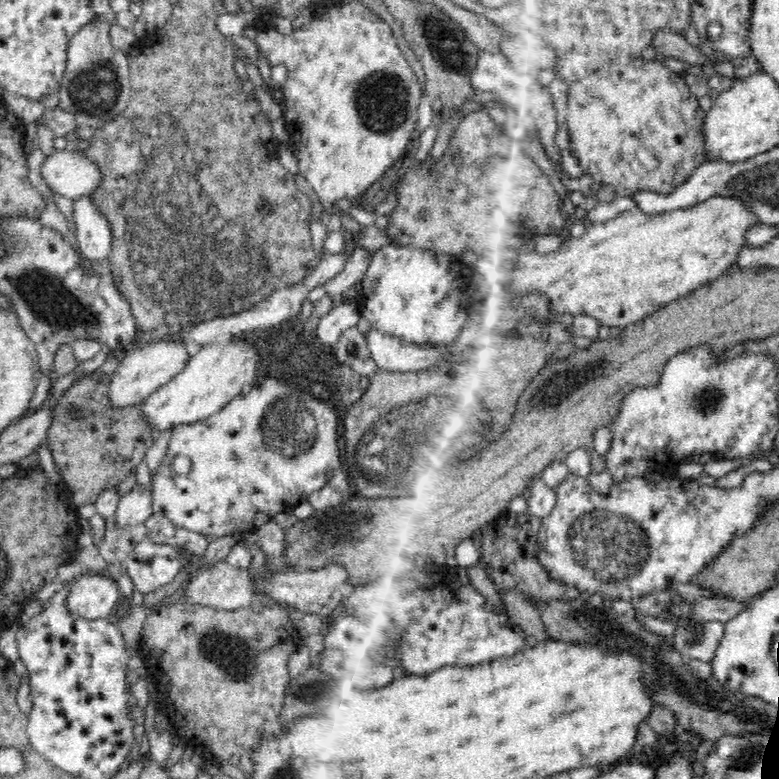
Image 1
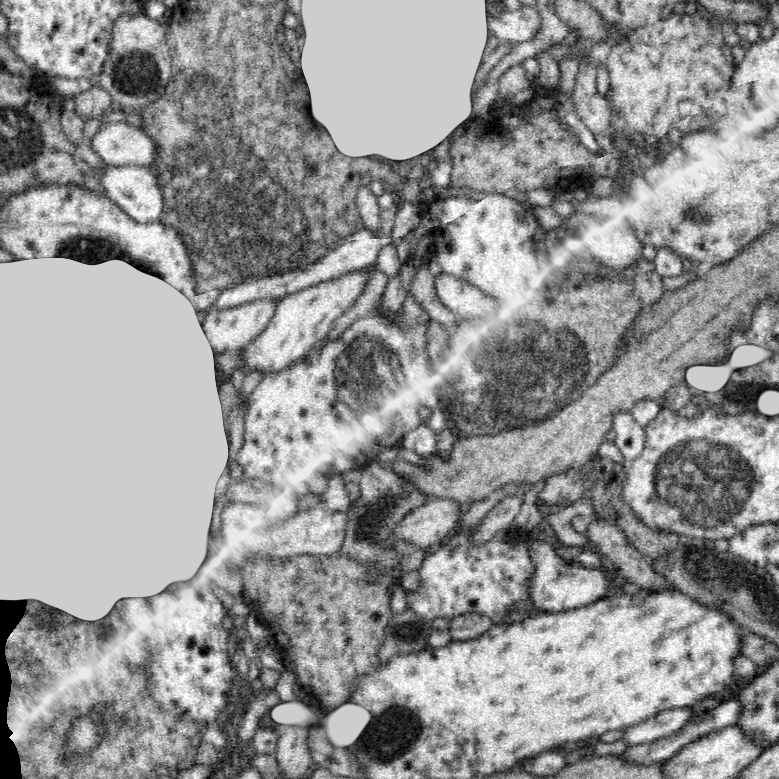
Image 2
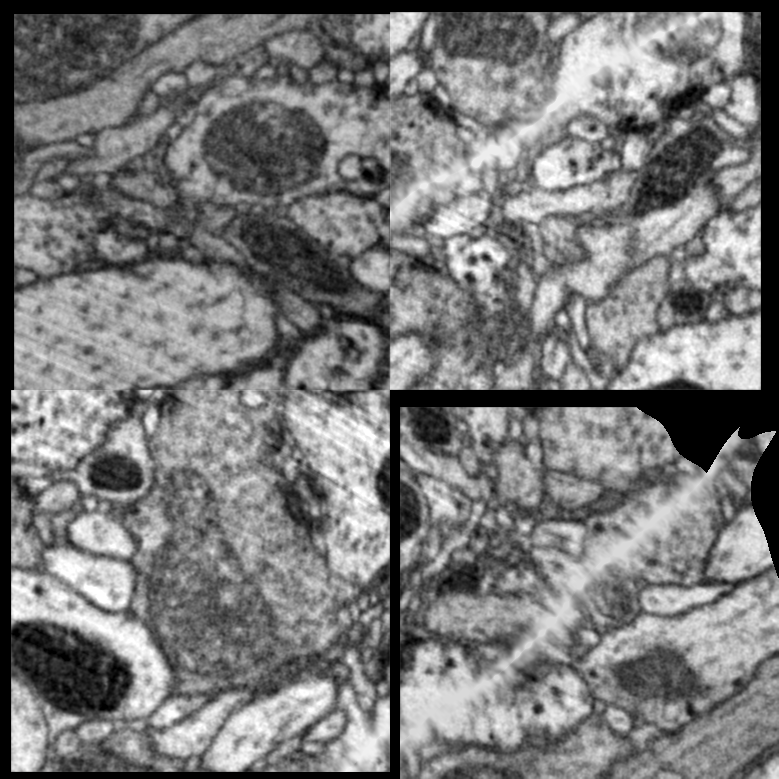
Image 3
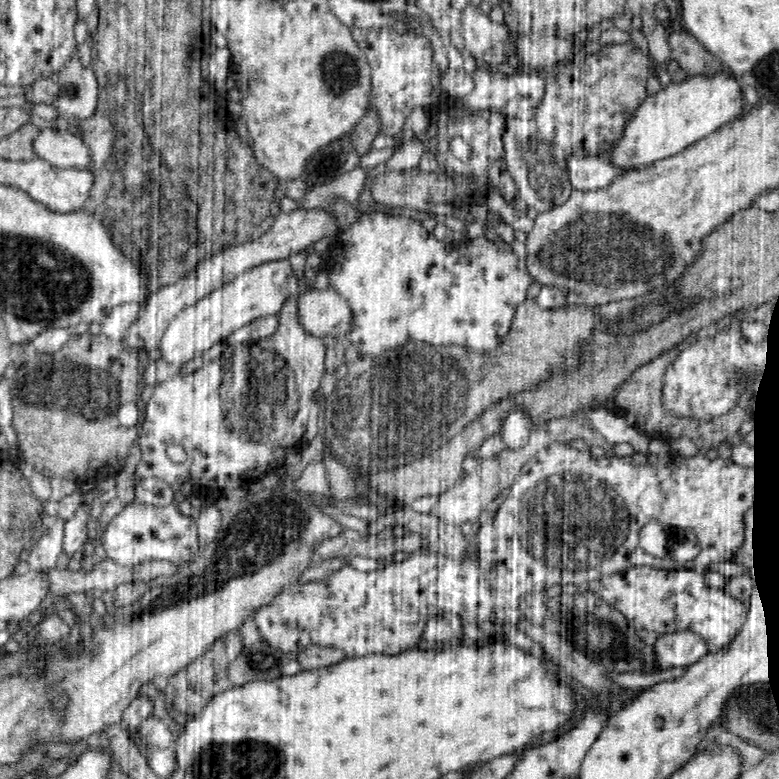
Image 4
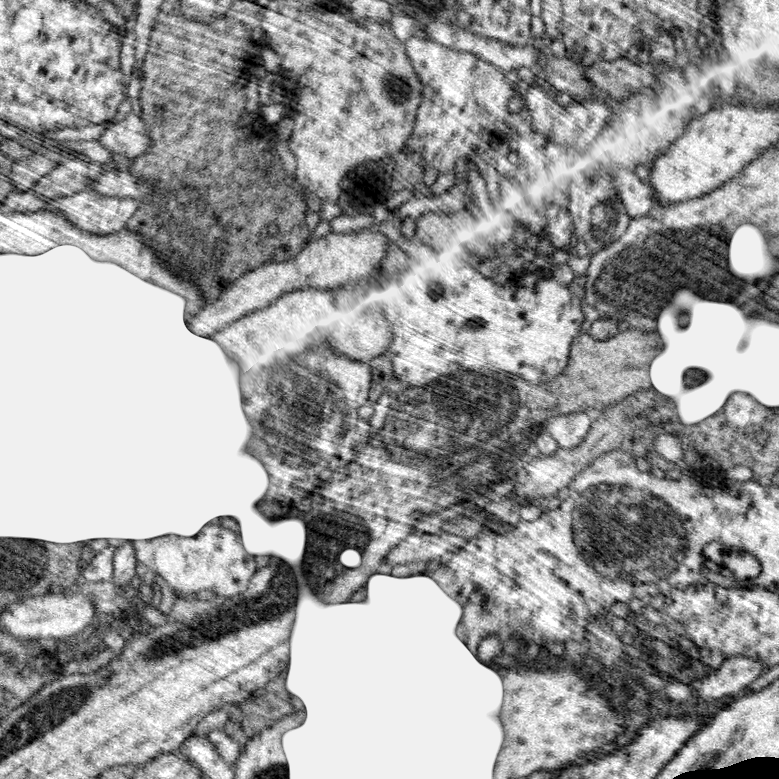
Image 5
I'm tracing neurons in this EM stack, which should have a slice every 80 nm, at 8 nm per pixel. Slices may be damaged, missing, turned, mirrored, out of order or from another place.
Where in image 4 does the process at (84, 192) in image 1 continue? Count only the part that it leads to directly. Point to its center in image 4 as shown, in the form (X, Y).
(64, 150)

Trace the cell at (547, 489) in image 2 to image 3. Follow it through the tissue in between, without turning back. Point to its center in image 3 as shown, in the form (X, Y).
(116, 146)

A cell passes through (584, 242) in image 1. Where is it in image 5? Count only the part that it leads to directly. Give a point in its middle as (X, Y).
(692, 264)

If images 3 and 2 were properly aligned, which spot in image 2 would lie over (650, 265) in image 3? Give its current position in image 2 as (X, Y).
(362, 601)

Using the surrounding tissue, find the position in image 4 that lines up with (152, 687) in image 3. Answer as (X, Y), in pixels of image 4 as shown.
(104, 290)

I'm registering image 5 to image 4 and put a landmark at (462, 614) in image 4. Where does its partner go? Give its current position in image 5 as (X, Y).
(514, 621)

